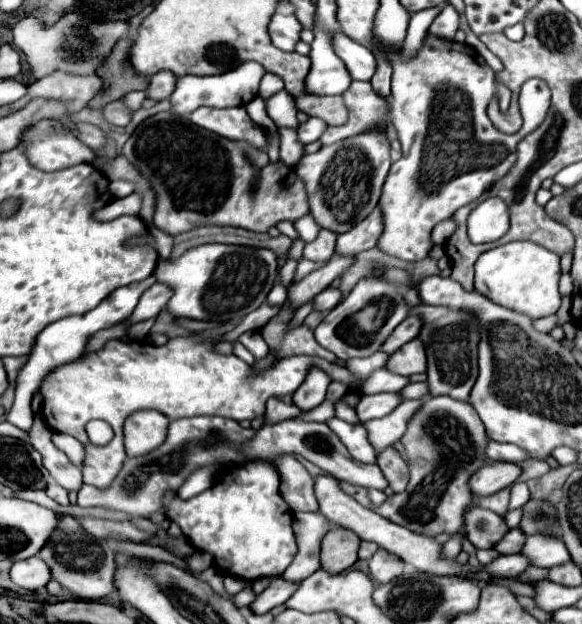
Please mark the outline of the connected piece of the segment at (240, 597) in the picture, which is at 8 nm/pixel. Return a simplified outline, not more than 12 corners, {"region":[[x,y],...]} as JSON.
{"region":[[252,585],[234,595],[236,607],[248,607],[256,599]]}

